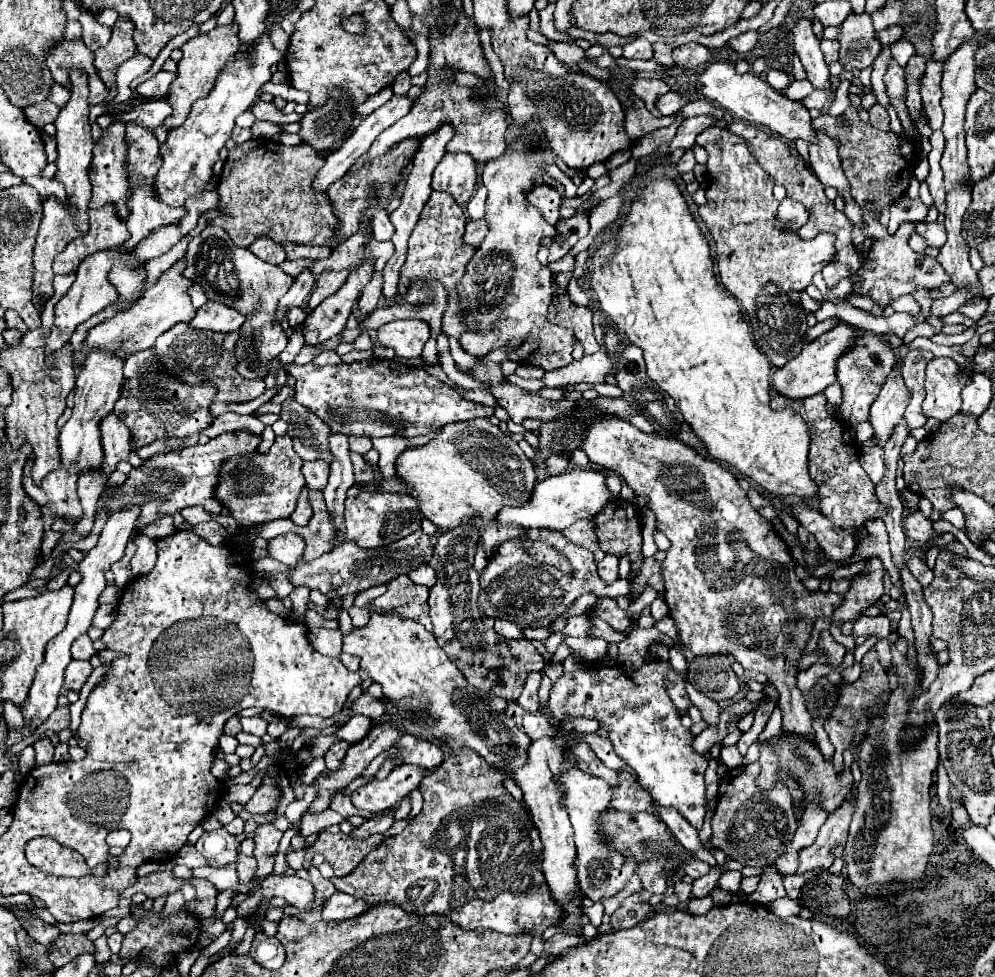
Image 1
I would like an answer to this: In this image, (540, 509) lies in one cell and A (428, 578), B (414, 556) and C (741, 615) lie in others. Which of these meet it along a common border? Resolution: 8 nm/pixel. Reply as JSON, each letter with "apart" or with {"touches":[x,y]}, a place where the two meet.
{"A":"apart","B":"apart","C":{"touches":[600,467]}}

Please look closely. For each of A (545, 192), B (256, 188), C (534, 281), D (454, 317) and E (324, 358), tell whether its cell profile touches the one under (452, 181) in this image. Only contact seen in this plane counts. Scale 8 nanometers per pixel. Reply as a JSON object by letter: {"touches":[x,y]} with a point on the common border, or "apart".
{"A":"apart","B":"apart","C":{"touches":[478,175]},"D":{"touches":[450,195]},"E":"apart"}

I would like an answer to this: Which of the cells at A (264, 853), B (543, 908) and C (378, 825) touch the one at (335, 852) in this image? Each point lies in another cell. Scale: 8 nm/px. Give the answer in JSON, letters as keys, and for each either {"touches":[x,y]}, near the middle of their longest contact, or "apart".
{"A":"apart","B":{"touches":[361,861]},"C":{"touches":[364,838]}}

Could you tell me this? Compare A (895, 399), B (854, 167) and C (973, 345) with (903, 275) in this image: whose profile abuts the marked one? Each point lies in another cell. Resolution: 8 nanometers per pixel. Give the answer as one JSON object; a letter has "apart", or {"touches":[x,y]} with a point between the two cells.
{"A":"apart","B":{"touches":[872,210]},"C":"apart"}

